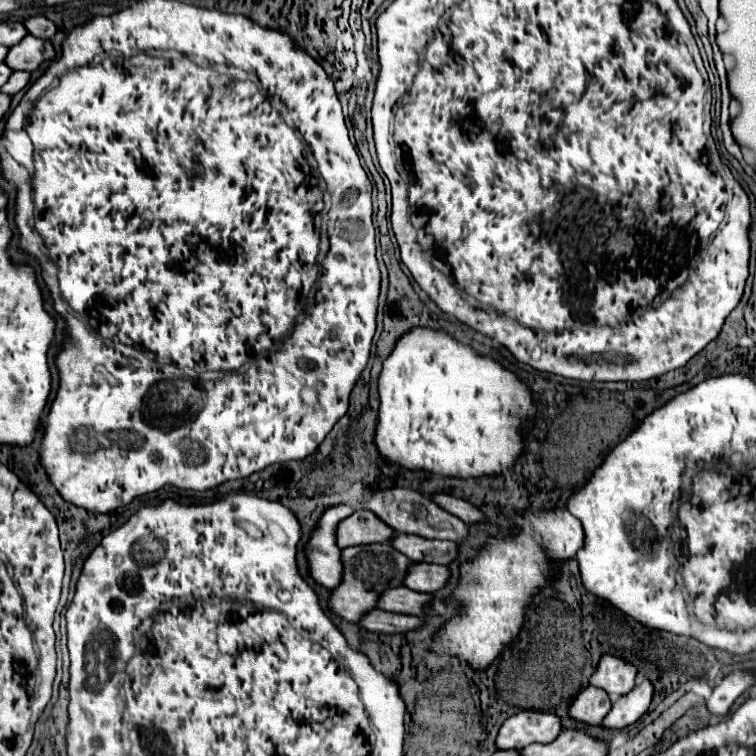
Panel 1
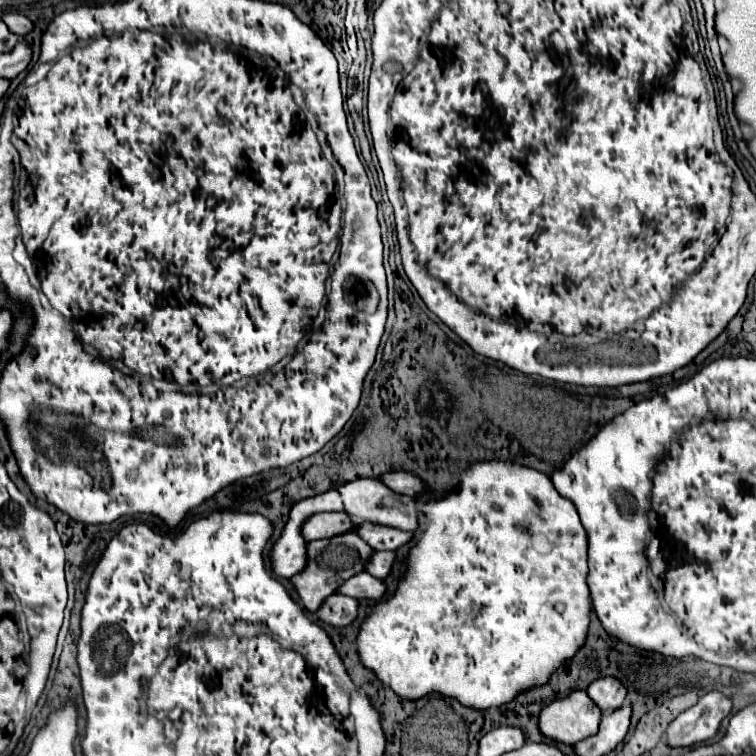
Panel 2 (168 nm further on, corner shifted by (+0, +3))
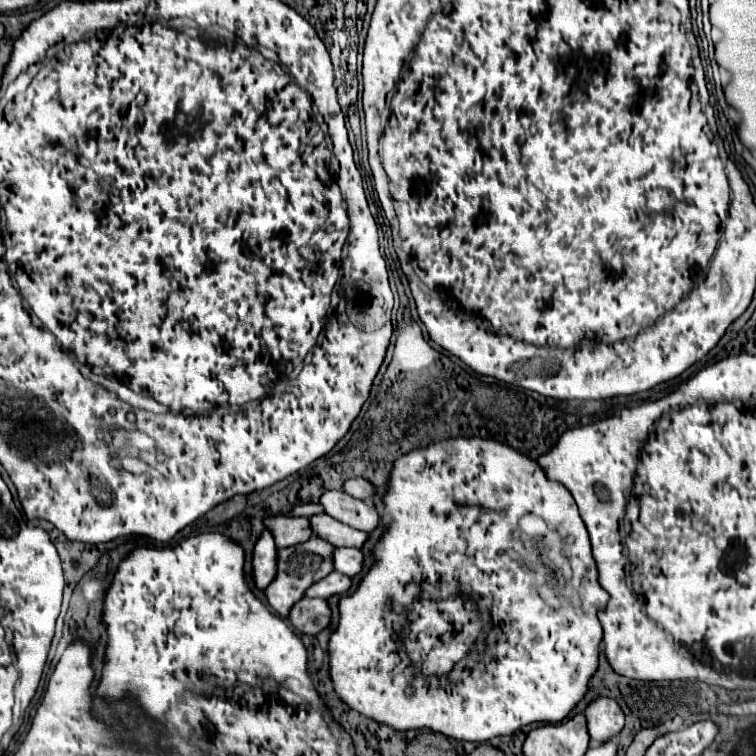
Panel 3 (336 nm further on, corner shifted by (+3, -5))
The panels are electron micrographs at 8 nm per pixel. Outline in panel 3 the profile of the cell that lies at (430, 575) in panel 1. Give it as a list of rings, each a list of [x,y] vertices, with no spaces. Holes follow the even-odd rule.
[[[339,547],[333,555],[333,561],[335,561],[335,569],[349,577],[359,575],[365,565],[363,553],[359,549],[349,549],[349,547]]]

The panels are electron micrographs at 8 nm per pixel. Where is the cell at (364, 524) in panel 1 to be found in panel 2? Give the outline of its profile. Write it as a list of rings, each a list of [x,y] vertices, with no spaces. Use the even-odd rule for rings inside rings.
[[[342,511],[340,513],[316,513],[310,519],[306,519],[306,523],[302,525],[302,537],[306,541],[328,539],[332,535],[352,531],[352,527],[354,523]]]

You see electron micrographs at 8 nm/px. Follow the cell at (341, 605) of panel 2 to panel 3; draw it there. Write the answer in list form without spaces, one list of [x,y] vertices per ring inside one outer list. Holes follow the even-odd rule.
[[[305,597],[297,607],[293,607],[289,621],[297,631],[317,635],[331,625],[331,607],[327,599]]]

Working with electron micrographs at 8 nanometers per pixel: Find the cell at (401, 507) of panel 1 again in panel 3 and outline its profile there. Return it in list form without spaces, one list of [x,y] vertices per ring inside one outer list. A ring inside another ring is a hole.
[[[327,491],[321,497],[325,513],[359,531],[375,531],[379,527],[379,511],[371,501],[355,499],[345,491]]]

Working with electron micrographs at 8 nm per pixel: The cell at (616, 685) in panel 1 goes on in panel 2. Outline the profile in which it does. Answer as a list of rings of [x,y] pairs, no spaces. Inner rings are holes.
[[[604,677],[604,679],[590,683],[586,693],[588,693],[588,697],[592,697],[592,701],[596,703],[596,707],[602,713],[616,711],[618,707],[622,707],[622,703],[626,699],[624,685],[614,677]]]

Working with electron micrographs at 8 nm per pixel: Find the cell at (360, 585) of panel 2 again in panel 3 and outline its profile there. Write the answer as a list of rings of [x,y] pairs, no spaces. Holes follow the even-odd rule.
[[[333,573],[333,575],[327,575],[321,583],[315,583],[305,595],[307,597],[333,597],[333,595],[345,595],[347,591],[351,589],[351,579],[341,575],[341,573]]]

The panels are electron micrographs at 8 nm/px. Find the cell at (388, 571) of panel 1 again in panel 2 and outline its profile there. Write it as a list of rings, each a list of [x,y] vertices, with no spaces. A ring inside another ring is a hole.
[[[348,531],[342,535],[334,535],[332,539],[320,539],[320,541],[308,541],[306,543],[306,551],[308,551],[308,563],[304,567],[304,571],[300,571],[300,575],[294,575],[290,581],[296,589],[298,601],[306,611],[316,611],[320,607],[320,603],[336,593],[338,585],[342,585],[346,579],[350,579],[354,573],[364,571],[364,563],[372,553],[372,547],[368,547],[368,543],[364,543],[356,533]]]

